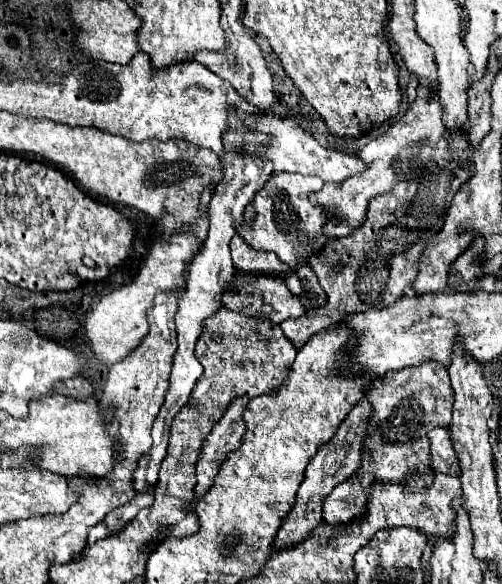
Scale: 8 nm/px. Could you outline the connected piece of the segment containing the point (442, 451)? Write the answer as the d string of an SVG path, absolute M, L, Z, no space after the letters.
M434 428L428 432L430 440L434 440L434 452L432 454L432 470L450 474L450 476L460 476L460 464L452 448L452 440L448 434L448 428Z

